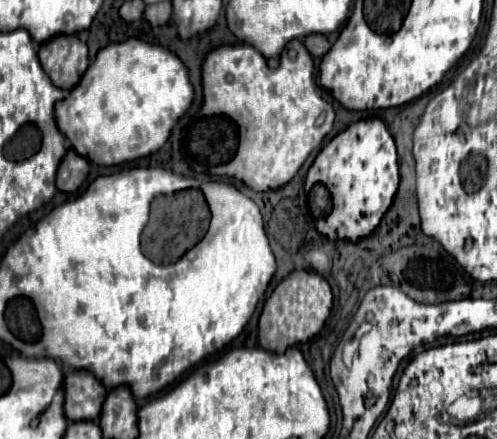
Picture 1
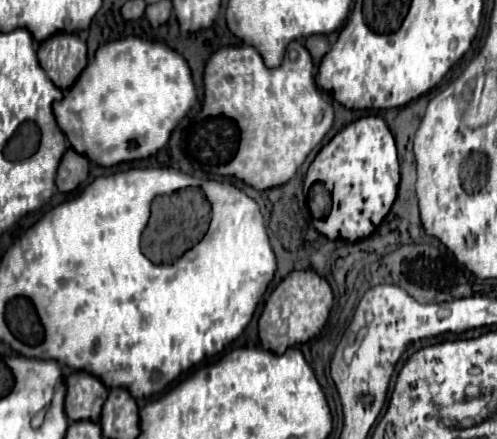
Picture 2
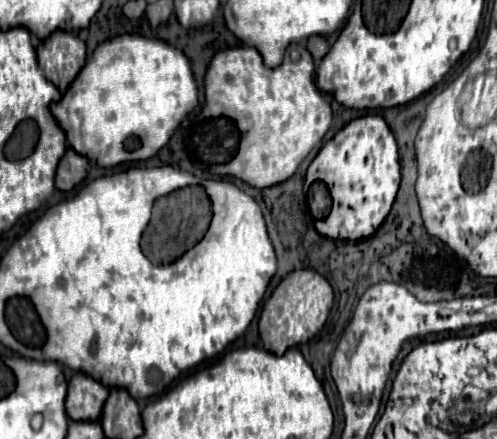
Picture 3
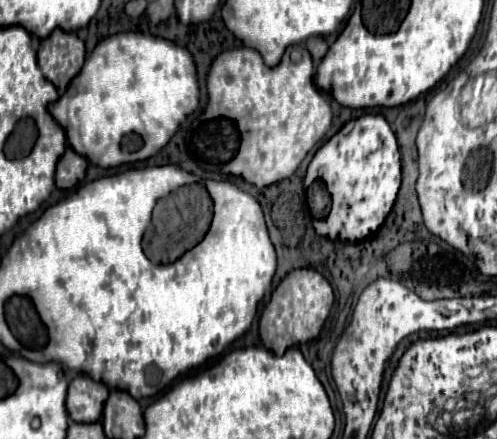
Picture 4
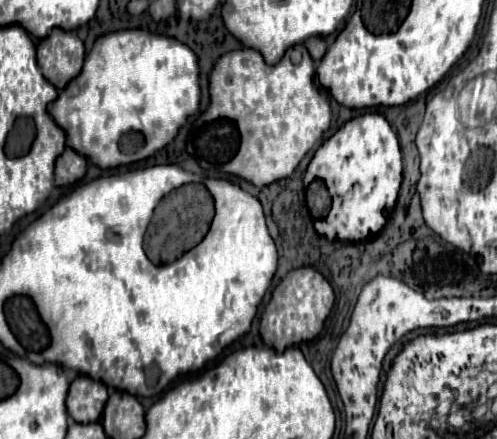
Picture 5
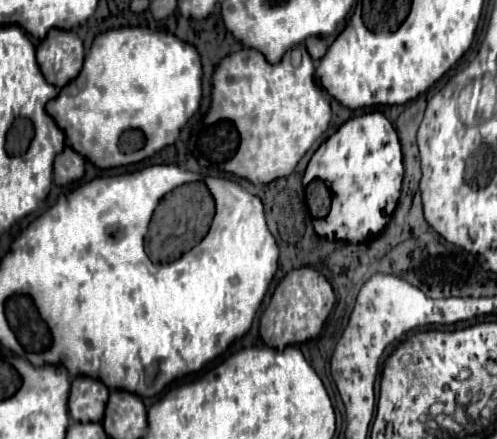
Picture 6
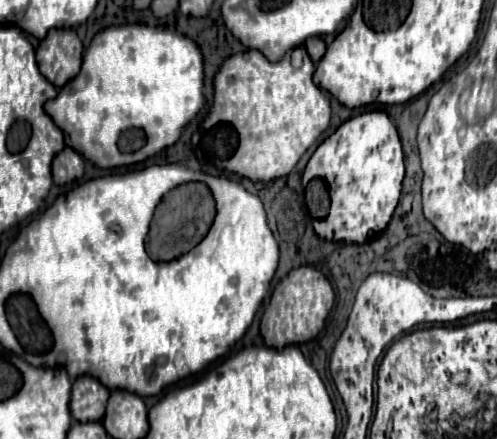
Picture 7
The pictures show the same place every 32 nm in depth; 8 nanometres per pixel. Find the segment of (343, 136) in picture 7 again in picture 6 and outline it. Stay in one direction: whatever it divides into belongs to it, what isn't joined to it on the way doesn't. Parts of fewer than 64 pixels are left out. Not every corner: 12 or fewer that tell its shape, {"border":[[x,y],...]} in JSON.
{"border":[[380,112],[344,122],[302,184],[326,182],[318,236],[362,242],[390,220],[402,152]]}

